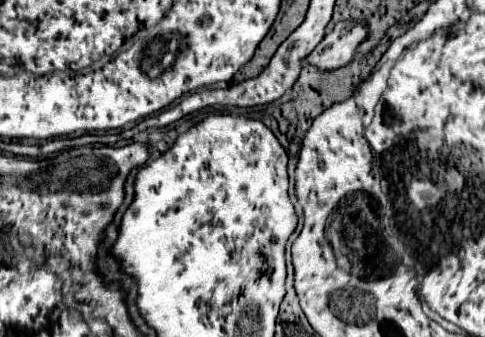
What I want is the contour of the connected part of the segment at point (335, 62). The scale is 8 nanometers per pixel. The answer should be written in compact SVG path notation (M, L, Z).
M335 24L333 30L325 34L325 38L315 46L315 50L303 60L309 66L315 66L317 70L335 70L353 60L353 52L363 40L365 32L361 24Z

